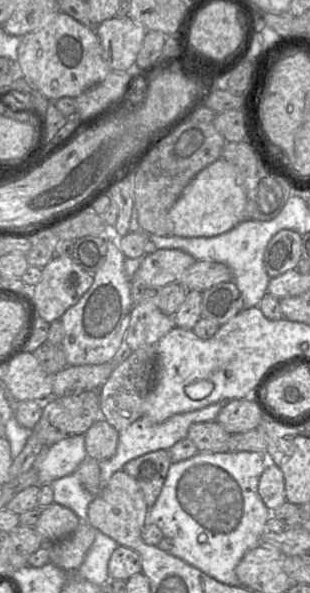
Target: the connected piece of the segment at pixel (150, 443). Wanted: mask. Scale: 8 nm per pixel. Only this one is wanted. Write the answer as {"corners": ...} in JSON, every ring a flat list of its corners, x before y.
{"corners":[[222,400,199,410,173,415,162,423,154,423,142,416,125,429,118,431,118,445,116,453,107,460,99,461,100,477,103,484,106,484,112,475,121,470,130,460,144,454,160,449,169,450,175,443,187,437,189,427,194,423,215,421,220,410,231,400]]}

